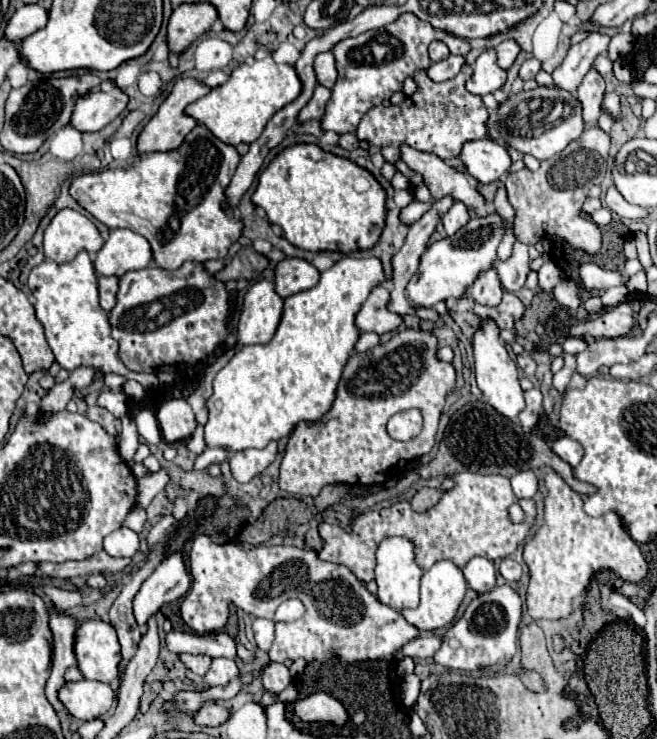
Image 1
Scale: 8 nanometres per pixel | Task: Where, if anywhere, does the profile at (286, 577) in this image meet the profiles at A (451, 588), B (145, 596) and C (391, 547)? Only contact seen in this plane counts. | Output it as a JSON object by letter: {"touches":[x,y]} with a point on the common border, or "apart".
{"A":{"touches":[409,622]},"B":{"touches":[190,583]},"C":{"touches":[386,604]}}

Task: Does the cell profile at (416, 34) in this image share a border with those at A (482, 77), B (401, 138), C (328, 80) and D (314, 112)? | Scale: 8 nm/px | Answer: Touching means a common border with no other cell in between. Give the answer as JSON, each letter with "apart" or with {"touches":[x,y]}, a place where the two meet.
{"A":"apart","B":{"touches":[364,115]},"C":{"touches":[335,67]},"D":{"touches":[326,103]}}

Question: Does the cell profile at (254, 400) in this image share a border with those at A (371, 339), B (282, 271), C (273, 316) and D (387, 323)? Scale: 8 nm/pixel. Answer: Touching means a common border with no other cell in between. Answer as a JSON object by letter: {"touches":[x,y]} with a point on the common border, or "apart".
{"A":{"touches":[356,343]},"B":{"touches":[306,289]},"C":{"touches":[272,335]},"D":{"touches":[362,305]}}

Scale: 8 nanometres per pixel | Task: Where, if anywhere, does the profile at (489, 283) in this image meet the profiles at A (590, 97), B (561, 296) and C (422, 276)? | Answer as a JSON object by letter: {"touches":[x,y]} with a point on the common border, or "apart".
{"A":"apart","B":"apart","C":{"touches":[482,273]}}

